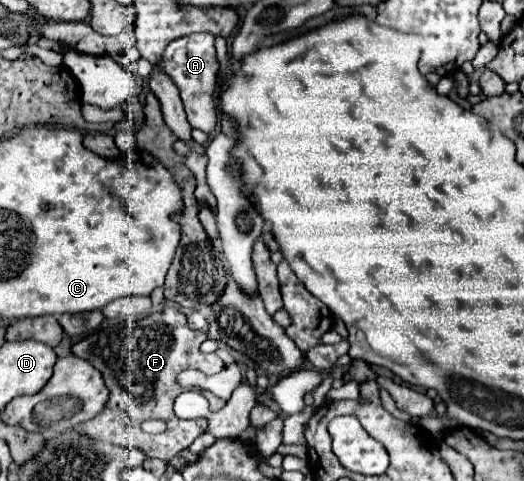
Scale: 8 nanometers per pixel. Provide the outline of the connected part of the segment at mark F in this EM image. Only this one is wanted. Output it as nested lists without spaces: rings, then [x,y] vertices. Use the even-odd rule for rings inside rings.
[[[170,306],[142,320],[120,320],[112,326],[98,328],[84,340],[76,342],[72,346],[72,354],[88,360],[96,370],[100,370],[110,390],[106,408],[90,422],[80,424],[78,432],[96,442],[108,442],[122,448],[138,448],[148,458],[160,458],[166,462],[186,450],[202,432],[206,432],[206,418],[180,420],[174,414],[174,400],[184,392],[184,388],[178,384],[178,374],[190,368],[204,374],[216,374],[224,368],[216,354],[200,352],[204,336],[204,332],[188,328],[186,316],[178,308]],[[148,418],[164,420],[168,430],[158,436],[144,434],[140,430],[140,422]]]

